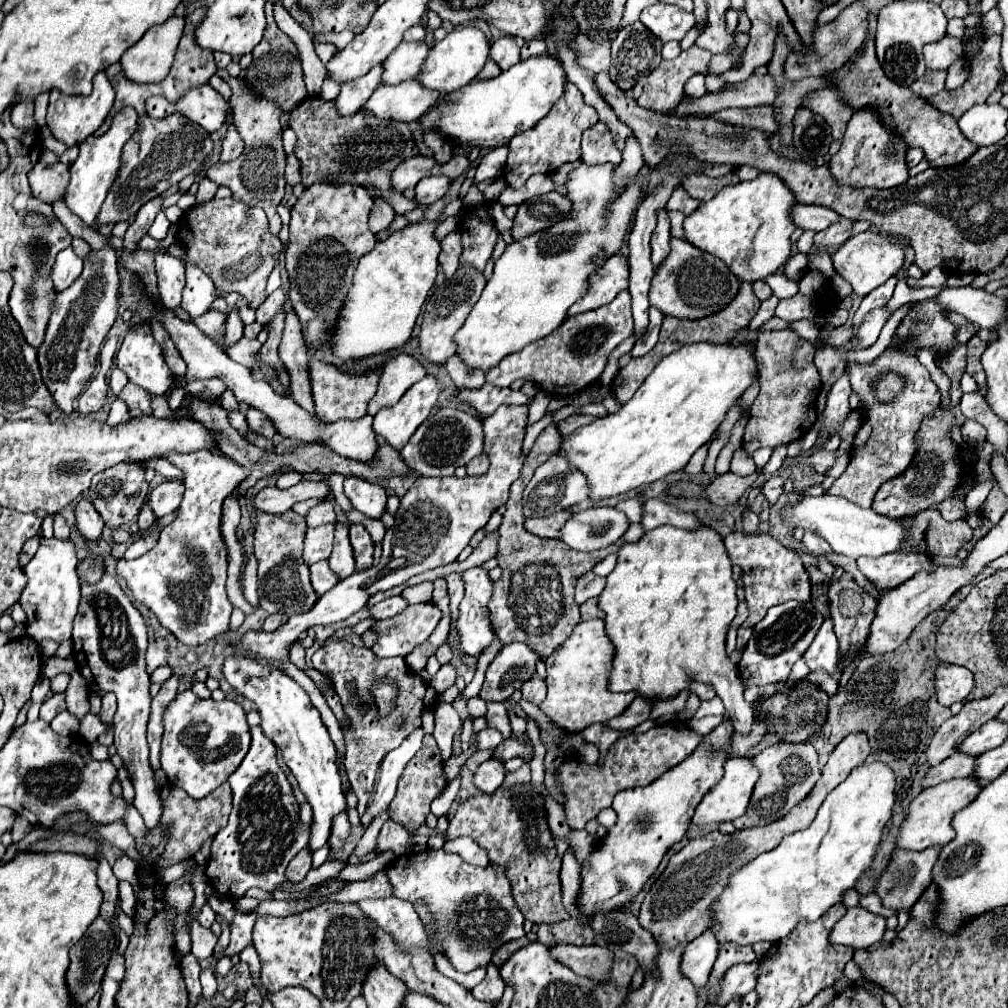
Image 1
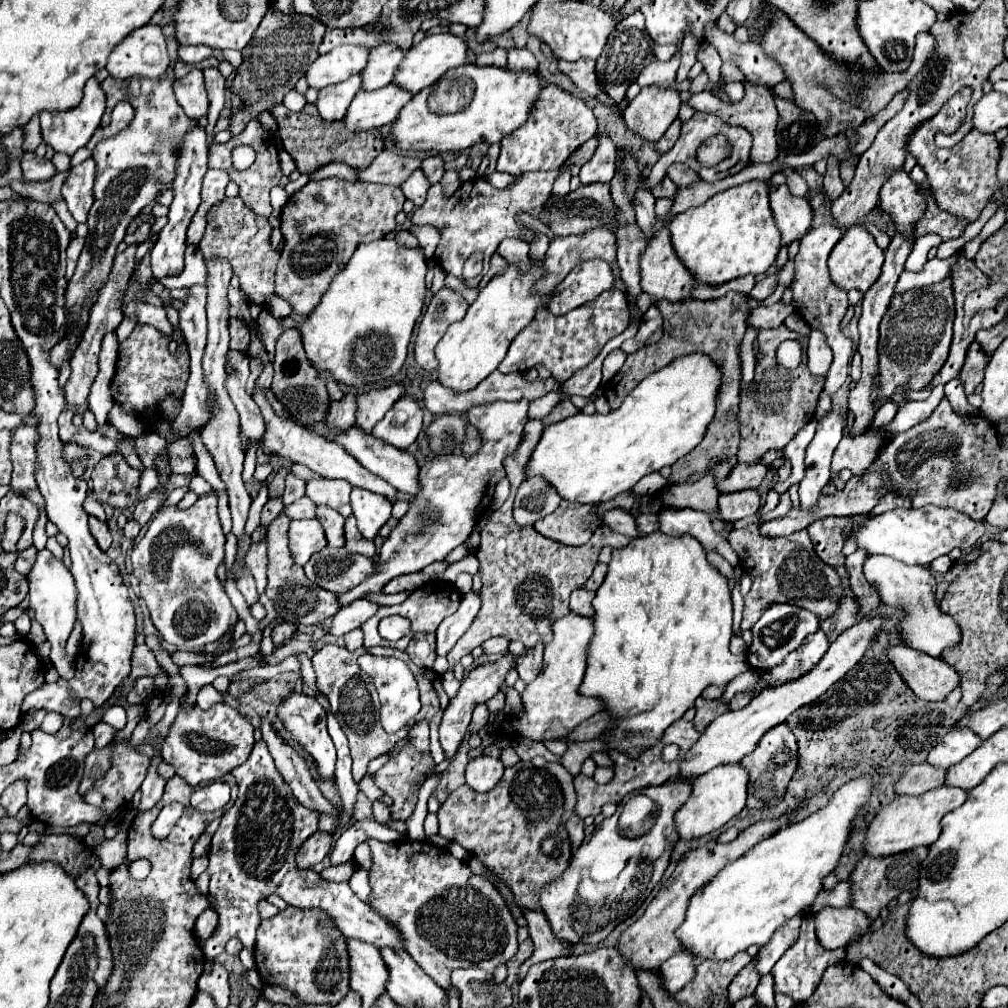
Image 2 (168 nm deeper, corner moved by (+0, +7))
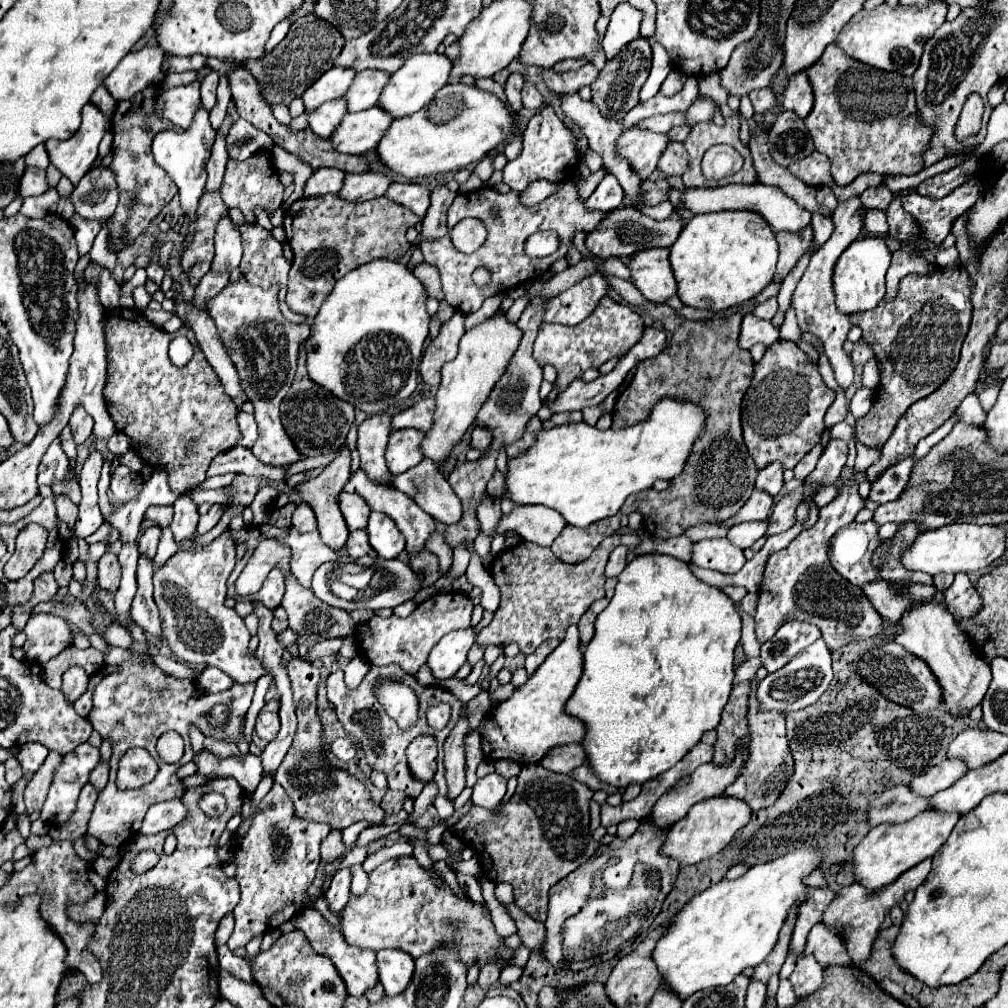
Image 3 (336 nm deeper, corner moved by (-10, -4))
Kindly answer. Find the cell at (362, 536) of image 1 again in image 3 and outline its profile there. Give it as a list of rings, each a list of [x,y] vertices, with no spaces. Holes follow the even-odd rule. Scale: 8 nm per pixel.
[[[351,530],[349,534],[349,540],[347,540],[347,552],[351,558],[361,558],[365,554],[369,556],[377,556],[377,552],[373,552],[371,544],[367,542],[367,536],[365,536],[365,530]]]

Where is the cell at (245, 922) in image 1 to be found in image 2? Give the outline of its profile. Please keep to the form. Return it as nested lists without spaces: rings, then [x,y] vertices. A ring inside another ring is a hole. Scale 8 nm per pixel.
[[[257,741],[251,757],[231,773],[237,779],[239,797],[233,807],[223,813],[221,825],[211,841],[207,867],[211,873],[209,895],[215,899],[219,927],[217,933],[203,945],[205,957],[213,961],[225,951],[227,941],[233,937],[237,937],[243,947],[253,949],[255,931],[261,923],[257,903],[267,899],[271,893],[277,893],[293,907],[325,911],[345,937],[359,939],[375,947],[391,945],[403,949],[399,933],[391,929],[383,917],[375,915],[367,903],[355,897],[349,883],[325,881],[315,871],[297,867],[295,855],[303,841],[319,829],[321,813],[311,811],[295,801],[291,789],[287,789],[287,783],[275,769],[265,741]]]

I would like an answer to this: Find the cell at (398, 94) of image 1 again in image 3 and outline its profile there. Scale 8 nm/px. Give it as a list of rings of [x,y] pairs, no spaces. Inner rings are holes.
[[[379,106],[347,114],[331,134],[331,142],[343,154],[365,154],[377,148],[393,120],[395,118]]]

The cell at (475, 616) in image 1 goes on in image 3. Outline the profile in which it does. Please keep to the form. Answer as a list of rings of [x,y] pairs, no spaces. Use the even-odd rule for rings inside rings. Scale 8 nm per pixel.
[[[473,626],[445,634],[439,640],[439,644],[431,650],[427,660],[433,676],[439,680],[453,678],[455,672],[465,664],[467,652],[475,644],[475,640],[477,640],[477,632]]]

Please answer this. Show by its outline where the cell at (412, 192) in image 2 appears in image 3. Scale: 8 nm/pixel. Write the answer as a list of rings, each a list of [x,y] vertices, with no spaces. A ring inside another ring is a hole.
[[[395,182],[389,186],[389,190],[385,192],[385,196],[389,196],[393,202],[407,206],[409,210],[413,210],[417,216],[425,216],[427,208],[429,208],[429,190],[421,184],[413,184],[413,182]]]

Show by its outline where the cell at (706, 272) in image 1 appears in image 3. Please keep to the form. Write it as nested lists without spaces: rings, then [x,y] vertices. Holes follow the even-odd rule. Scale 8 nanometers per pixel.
[[[669,248],[641,250],[633,256],[629,268],[633,274],[633,284],[649,302],[665,304],[677,294],[677,282],[669,264]]]

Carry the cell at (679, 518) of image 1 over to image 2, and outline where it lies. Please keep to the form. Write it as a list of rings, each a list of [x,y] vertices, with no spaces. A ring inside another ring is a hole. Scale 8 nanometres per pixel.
[[[695,509],[663,511],[659,515],[659,523],[661,523],[661,533],[667,533],[671,537],[691,535],[703,545],[705,551],[717,551],[733,567],[739,565],[739,555],[731,549],[729,541],[713,529],[713,523],[707,513]]]

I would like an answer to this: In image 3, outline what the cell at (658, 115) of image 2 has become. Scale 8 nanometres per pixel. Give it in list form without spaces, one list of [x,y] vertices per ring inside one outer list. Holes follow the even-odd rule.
[[[633,126],[625,132],[625,136],[619,138],[617,150],[621,156],[625,156],[629,160],[633,170],[643,180],[647,180],[649,174],[657,168],[657,162],[659,162],[663,150],[667,148],[667,144],[669,144],[667,134],[659,134],[659,132],[651,132],[651,130]]]

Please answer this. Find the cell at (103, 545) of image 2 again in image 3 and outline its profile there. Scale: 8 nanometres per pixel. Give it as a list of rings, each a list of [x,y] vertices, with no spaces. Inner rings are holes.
[[[105,552],[99,560],[99,586],[105,590],[115,592],[119,588],[119,578],[121,578],[121,566],[119,566],[119,558],[113,552]]]

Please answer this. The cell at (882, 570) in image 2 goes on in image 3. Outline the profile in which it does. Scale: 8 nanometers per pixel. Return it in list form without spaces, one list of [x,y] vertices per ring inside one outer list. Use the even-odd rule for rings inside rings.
[[[937,600],[913,604],[909,610],[905,610],[899,626],[901,632],[897,634],[895,642],[901,644],[909,654],[919,656],[929,664],[943,688],[943,702],[949,714],[957,716],[959,712],[971,710],[983,700],[991,682],[989,666],[973,652],[969,638],[957,628],[955,618],[953,614],[949,614],[945,604]]]

